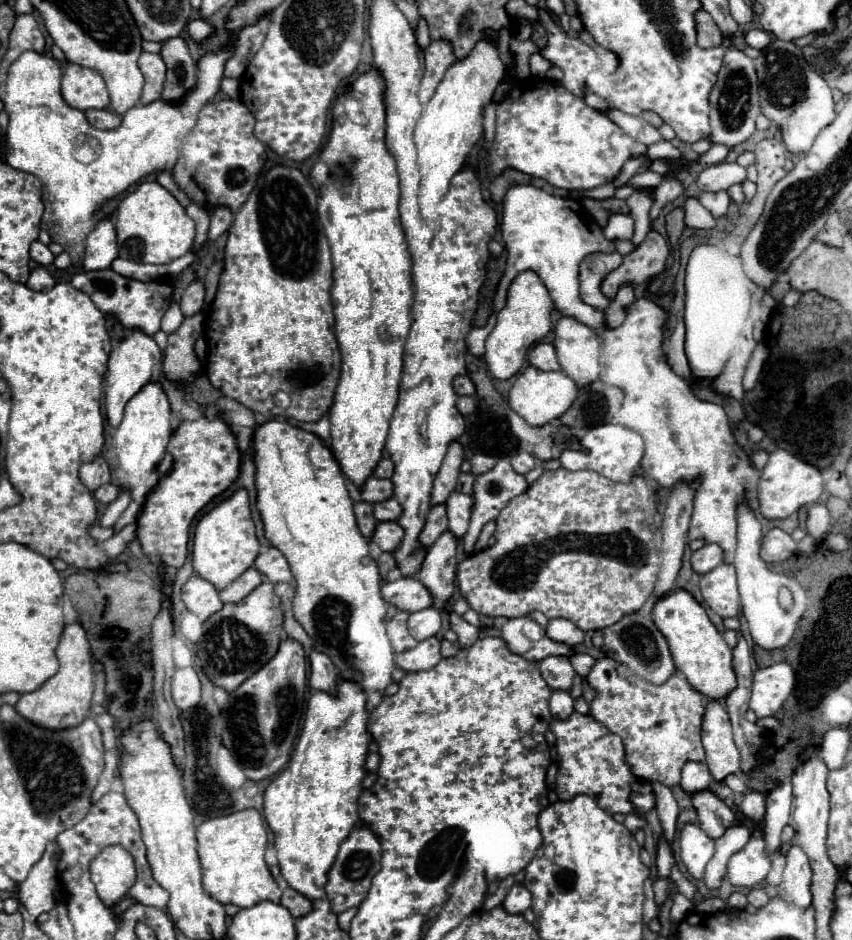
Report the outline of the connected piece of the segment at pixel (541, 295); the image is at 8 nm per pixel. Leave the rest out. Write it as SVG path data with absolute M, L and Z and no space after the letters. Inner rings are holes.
M529 270L521 272L513 280L509 294L507 294L507 304L497 314L495 328L491 330L491 334L485 342L485 346L487 346L485 362L487 362L487 368L493 378L509 380L511 376L515 376L519 372L519 368L525 362L527 350L551 330L551 310L553 310L553 302L549 298L547 288L539 280L539 276Z

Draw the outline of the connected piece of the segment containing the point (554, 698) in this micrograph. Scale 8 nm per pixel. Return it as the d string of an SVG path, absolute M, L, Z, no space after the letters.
M553 690L551 692L551 700L549 700L549 708L553 718L557 720L565 720L569 718L569 714L573 712L573 698L569 692L563 690Z

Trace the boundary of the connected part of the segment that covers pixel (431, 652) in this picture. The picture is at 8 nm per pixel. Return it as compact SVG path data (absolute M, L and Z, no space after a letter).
M427 638L423 642L419 642L415 648L401 652L395 658L397 668L405 670L405 672L421 672L421 670L431 670L435 664L439 664L441 654L439 654L439 638Z

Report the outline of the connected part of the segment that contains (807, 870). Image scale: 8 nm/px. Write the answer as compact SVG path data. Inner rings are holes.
M793 846L787 854L787 868L783 872L781 890L783 898L797 904L799 908L811 906L811 866L807 854L799 846Z

